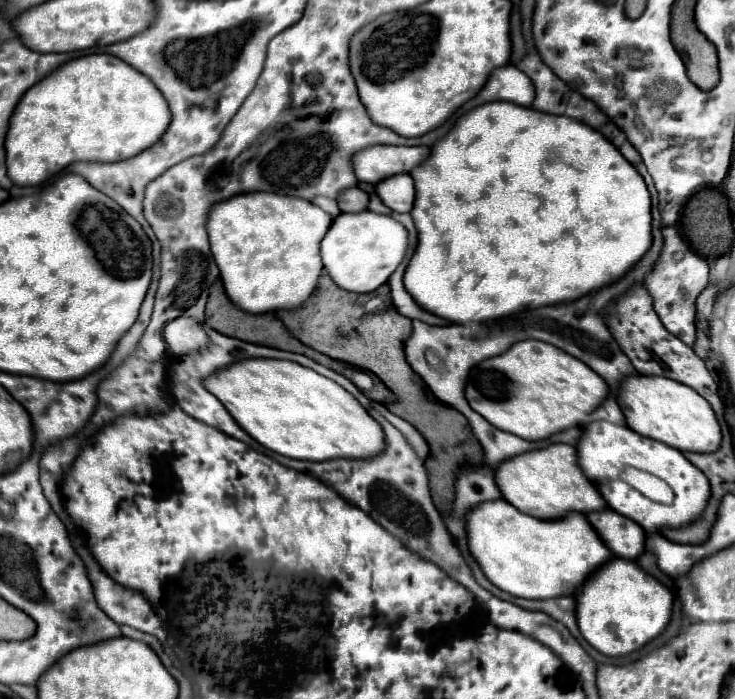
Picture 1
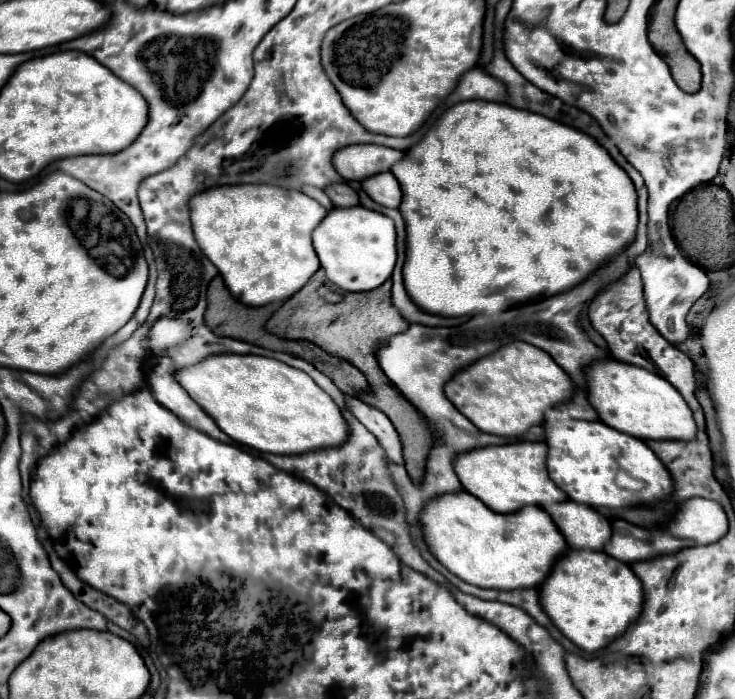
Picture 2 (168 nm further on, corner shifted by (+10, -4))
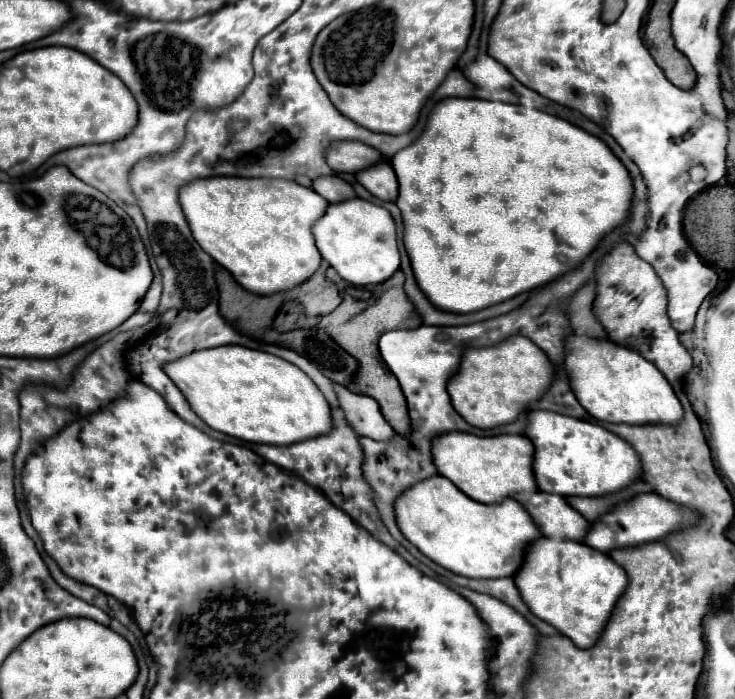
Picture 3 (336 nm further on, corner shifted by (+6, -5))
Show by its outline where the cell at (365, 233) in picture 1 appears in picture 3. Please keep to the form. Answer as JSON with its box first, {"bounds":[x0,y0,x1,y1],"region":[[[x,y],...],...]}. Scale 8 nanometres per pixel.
{"bounds":[312,198,400,286],"region":[[[362,198],[330,204],[326,214],[314,224],[312,234],[322,258],[350,284],[368,286],[386,282],[400,266],[396,246],[396,224],[390,212]]]}

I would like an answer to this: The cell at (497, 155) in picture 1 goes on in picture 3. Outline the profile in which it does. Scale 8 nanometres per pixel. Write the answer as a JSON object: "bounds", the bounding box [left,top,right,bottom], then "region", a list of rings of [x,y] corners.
{"bounds":[392,98,632,314],"region":[[[444,98],[434,106],[430,112],[426,130],[422,136],[408,148],[402,148],[392,158],[392,168],[398,176],[400,194],[396,200],[396,206],[402,210],[404,220],[404,244],[412,262],[412,270],[416,276],[416,282],[420,290],[426,294],[426,298],[440,310],[450,310],[456,314],[468,314],[476,312],[494,304],[500,304],[504,300],[510,300],[518,294],[530,292],[534,288],[546,286],[564,274],[572,272],[576,266],[580,266],[590,252],[598,246],[598,242],[610,234],[612,230],[620,228],[630,218],[632,208],[632,178],[628,172],[624,172],[624,166],[612,152],[608,152],[608,146],[588,134],[586,130],[558,118],[546,112],[540,112],[536,108],[524,108],[514,106],[506,102],[490,102],[480,98]]]}

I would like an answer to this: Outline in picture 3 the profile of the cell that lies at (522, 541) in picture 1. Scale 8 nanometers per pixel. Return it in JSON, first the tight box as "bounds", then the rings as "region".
{"bounds":[396,476,542,580],"region":[[[434,476],[404,492],[396,500],[396,522],[402,534],[432,562],[474,580],[514,578],[524,562],[526,548],[542,538],[532,516],[514,498],[500,504],[480,504],[444,476]]]}

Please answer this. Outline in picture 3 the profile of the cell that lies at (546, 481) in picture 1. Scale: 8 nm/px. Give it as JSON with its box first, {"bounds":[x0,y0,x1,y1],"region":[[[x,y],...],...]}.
{"bounds":[432,432,536,504],"region":[[[448,432],[432,444],[432,456],[438,472],[454,482],[466,496],[482,504],[494,504],[518,492],[536,492],[534,478],[534,444],[526,436],[502,434],[480,438],[466,432]]]}

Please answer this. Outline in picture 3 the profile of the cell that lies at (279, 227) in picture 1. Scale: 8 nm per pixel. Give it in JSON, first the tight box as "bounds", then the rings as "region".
{"bounds":[180,176,328,296],"region":[[[214,176],[214,178],[204,178],[204,180],[194,180],[190,184],[186,184],[184,188],[180,188],[180,204],[182,204],[182,210],[186,214],[186,220],[190,224],[190,230],[194,230],[194,240],[200,244],[200,248],[210,254],[220,266],[224,266],[232,276],[234,280],[248,292],[256,292],[258,296],[272,296],[272,294],[278,294],[278,292],[284,292],[284,290],[290,290],[294,286],[300,286],[302,282],[306,282],[320,266],[322,258],[320,258],[320,252],[314,244],[314,236],[312,236],[312,226],[314,222],[324,216],[326,208],[328,208],[328,202],[316,194],[314,190],[310,188],[304,188],[296,182],[290,182],[290,180],[272,180],[272,178],[234,178],[234,176]]]}

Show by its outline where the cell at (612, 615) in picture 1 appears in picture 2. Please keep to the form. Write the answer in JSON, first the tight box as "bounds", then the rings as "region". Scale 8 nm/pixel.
{"bounds":[538,549,644,653],"region":[[[568,549],[554,563],[548,579],[544,579],[538,589],[540,605],[546,615],[552,623],[556,623],[556,627],[560,627],[560,633],[564,633],[586,653],[596,653],[622,635],[628,623],[638,619],[644,601],[642,583],[632,569],[602,551]]]}

